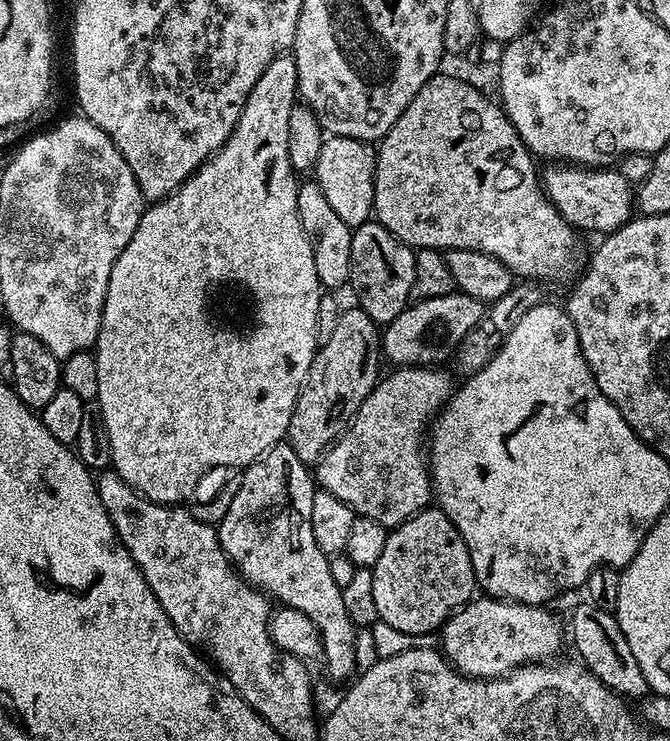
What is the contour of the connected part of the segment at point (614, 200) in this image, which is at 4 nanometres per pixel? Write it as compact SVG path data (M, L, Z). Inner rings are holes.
M548 166L552 168L543 169L542 183L544 185L544 193L548 195L548 200L558 210L558 214L562 214L562 218L566 218L566 222L575 226L577 229L585 228L588 232L600 232L599 234L607 234L615 232L617 228L621 228L627 224L634 216L634 188L633 185L626 182L626 178L622 178L619 170L581 170L576 166Z

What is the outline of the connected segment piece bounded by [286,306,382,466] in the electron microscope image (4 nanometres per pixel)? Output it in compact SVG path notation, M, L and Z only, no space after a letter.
M359 306L345 307L338 318L338 326L334 326L334 334L325 344L319 345L316 356L310 362L308 376L294 406L294 414L290 418L290 426L286 442L302 458L306 465L315 465L316 461L324 457L324 452L332 443L347 430L356 412L362 406L365 398L372 393L381 379L380 364L382 365L382 332L381 329L366 315Z

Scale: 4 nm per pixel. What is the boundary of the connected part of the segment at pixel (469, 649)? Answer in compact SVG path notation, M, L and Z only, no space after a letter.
M487 594L473 598L453 612L442 625L444 632L443 655L453 668L457 668L463 676L470 676L478 680L497 680L499 676L506 676L509 672L520 668L524 664L538 664L551 661L560 652L564 640L560 637L560 624L547 607L539 604L519 604L517 600L497 600Z

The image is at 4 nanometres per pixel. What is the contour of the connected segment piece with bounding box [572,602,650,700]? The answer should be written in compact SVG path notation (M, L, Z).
M581 602L572 614L572 640L579 654L579 661L608 689L630 700L642 700L647 697L650 689L645 675L642 674L637 658L631 653L630 644L613 613Z

